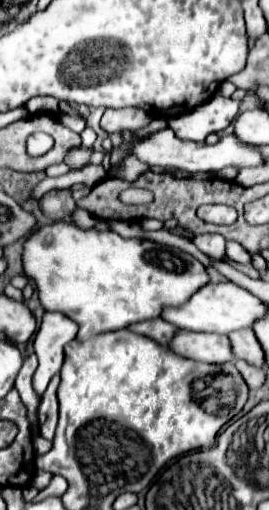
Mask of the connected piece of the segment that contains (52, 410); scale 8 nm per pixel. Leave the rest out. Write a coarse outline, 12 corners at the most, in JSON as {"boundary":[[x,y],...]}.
{"boundary":[[56,375],[42,395],[38,419],[40,435],[54,437],[58,423],[56,391],[60,377]]}

